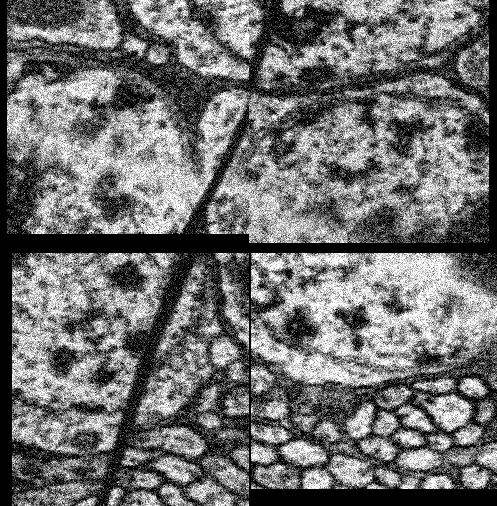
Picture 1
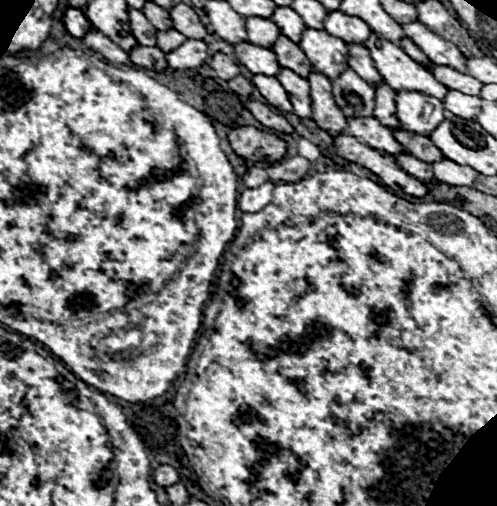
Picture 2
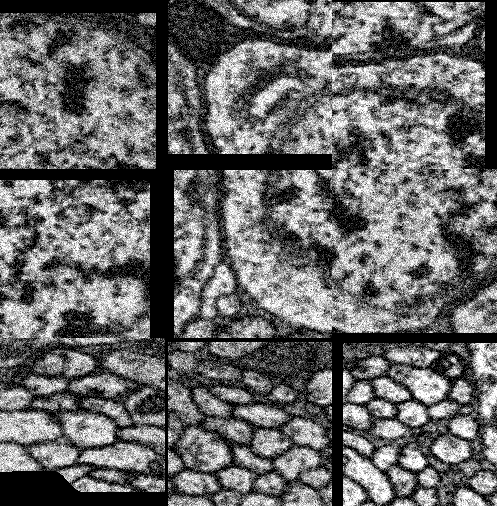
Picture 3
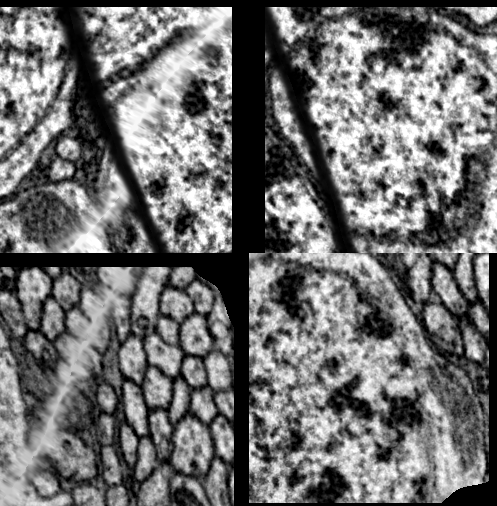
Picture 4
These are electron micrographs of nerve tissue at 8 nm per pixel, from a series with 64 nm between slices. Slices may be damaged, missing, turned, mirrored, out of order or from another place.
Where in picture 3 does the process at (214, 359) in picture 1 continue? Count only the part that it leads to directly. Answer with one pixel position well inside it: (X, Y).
(223, 283)

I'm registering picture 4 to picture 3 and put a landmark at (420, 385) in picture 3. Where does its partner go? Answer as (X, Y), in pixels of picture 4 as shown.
(34, 291)

